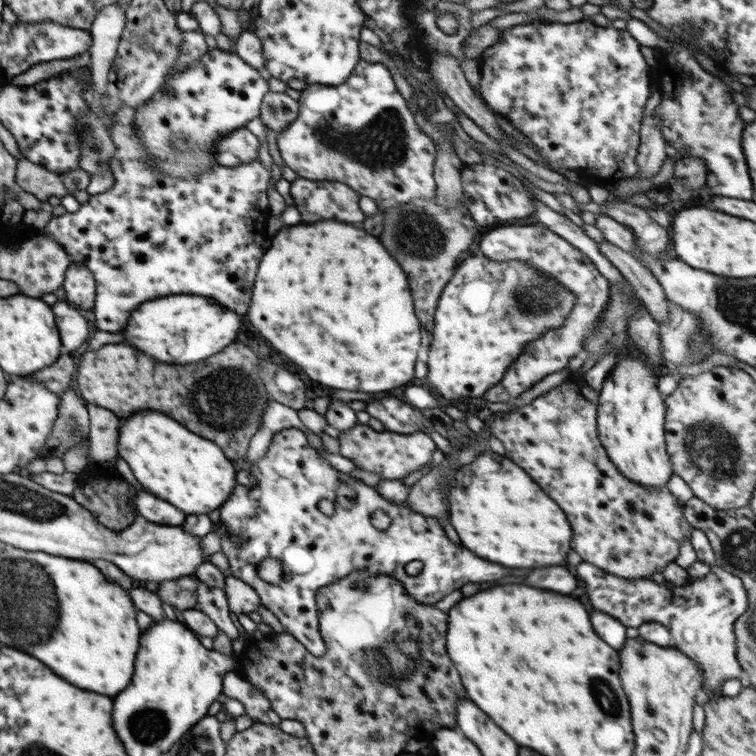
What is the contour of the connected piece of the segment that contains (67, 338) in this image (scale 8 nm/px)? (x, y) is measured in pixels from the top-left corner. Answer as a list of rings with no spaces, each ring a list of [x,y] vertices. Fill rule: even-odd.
[[[58,302],[54,304],[54,314],[56,314],[56,324],[60,330],[62,346],[66,350],[76,350],[88,340],[88,322],[81,309],[73,304]]]

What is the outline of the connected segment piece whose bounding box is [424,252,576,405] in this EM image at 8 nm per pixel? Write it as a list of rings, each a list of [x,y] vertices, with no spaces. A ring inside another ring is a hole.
[[[477,252],[476,256],[464,260],[464,262],[456,268],[454,278],[450,280],[450,284],[444,288],[444,292],[442,292],[442,296],[440,296],[438,310],[436,310],[436,314],[434,314],[434,340],[432,340],[432,346],[430,346],[430,352],[428,352],[428,374],[426,378],[424,378],[425,385],[446,405],[453,404],[459,400],[465,401],[469,396],[483,396],[489,388],[492,388],[494,384],[498,384],[498,382],[504,378],[506,370],[512,366],[514,358],[518,358],[518,356],[522,354],[524,346],[528,346],[530,342],[538,340],[538,338],[544,336],[548,330],[560,328],[560,326],[566,322],[568,314],[570,314],[574,306],[574,302],[576,302],[576,297],[574,297],[574,293],[570,292],[570,289],[566,289],[558,279],[554,279],[554,277],[550,277],[550,275],[544,275],[544,273],[538,271],[536,267],[528,265],[526,261],[516,259],[495,261],[486,257],[484,253]]]

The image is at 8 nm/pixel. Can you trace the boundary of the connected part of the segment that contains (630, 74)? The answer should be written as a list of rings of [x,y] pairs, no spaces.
[[[592,21],[574,22],[574,24],[562,24],[562,22],[534,22],[512,28],[504,29],[501,32],[500,40],[494,46],[486,48],[478,58],[481,71],[481,80],[478,88],[482,94],[483,102],[486,102],[494,112],[505,118],[516,130],[519,130],[528,138],[536,149],[540,150],[540,155],[548,162],[544,166],[556,172],[561,170],[574,170],[577,174],[587,177],[590,173],[604,175],[609,182],[618,182],[618,179],[638,177],[638,164],[636,164],[636,154],[638,154],[640,143],[641,121],[646,102],[651,95],[649,81],[654,78],[649,70],[642,52],[641,46],[631,36],[627,29],[616,29],[612,26],[604,28],[597,26]]]

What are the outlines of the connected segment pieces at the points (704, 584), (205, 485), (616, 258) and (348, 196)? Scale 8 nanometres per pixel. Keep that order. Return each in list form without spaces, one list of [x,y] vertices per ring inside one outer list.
[[[588,562],[577,566],[578,580],[584,584],[586,594],[594,610],[606,612],[628,628],[639,628],[643,623],[659,623],[670,630],[671,646],[680,649],[688,657],[698,661],[702,667],[702,688],[708,692],[709,698],[722,696],[722,683],[724,680],[738,679],[743,669],[736,660],[738,649],[735,635],[735,623],[748,608],[747,590],[742,585],[741,578],[720,568],[720,565],[712,564],[710,572],[702,578],[695,578],[686,582],[685,586],[672,587],[669,581],[659,585],[649,578],[620,578],[614,574],[608,574],[598,566]]]
[[[140,410],[138,414],[132,414],[130,418],[122,420],[122,426],[118,430],[118,454],[126,460],[136,480],[149,494],[166,500],[175,508],[183,510],[187,516],[208,514],[214,509],[220,509],[238,484],[237,471],[232,461],[226,458],[214,442],[208,442],[206,438],[192,434],[182,424],[174,422],[174,418],[156,410],[146,410],[146,412]]]
[[[608,241],[597,242],[600,254],[604,254],[618,268],[624,279],[630,284],[643,306],[659,323],[670,319],[670,301],[665,297],[664,289],[658,279],[652,275],[630,252]]]
[[[297,177],[291,182],[290,196],[302,215],[302,222],[362,222],[366,216],[358,205],[361,195],[343,182]]]

